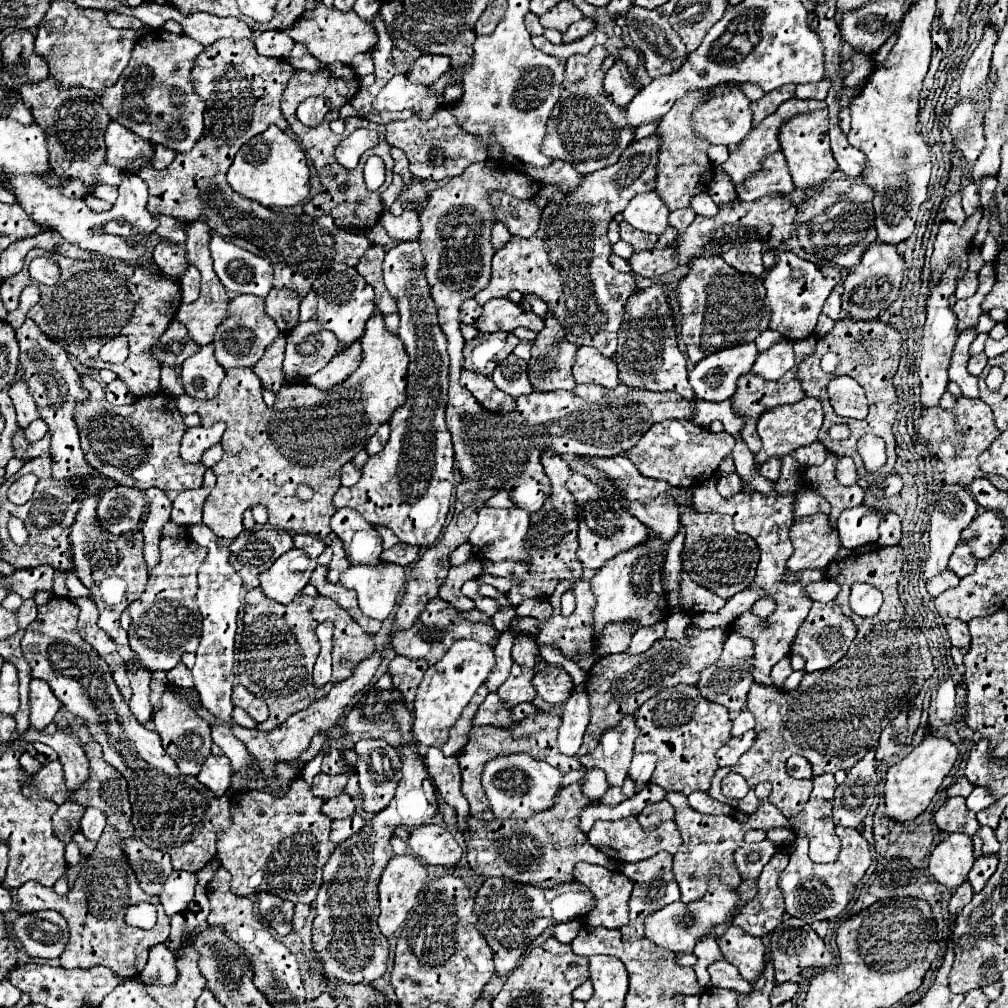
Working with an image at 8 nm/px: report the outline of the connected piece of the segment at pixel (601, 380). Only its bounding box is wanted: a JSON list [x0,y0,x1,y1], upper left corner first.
[572,346,620,388]

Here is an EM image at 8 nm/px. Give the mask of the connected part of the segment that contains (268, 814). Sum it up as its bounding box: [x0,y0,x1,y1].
[218,778,334,904]

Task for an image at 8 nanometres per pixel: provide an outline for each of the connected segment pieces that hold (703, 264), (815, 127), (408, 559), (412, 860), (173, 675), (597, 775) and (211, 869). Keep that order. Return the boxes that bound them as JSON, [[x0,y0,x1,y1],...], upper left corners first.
[[676,256,772,364],[780,108,838,190],[382,544,420,566],[378,854,428,938],[168,662,193,688],[584,768,608,800],[198,862,220,886]]

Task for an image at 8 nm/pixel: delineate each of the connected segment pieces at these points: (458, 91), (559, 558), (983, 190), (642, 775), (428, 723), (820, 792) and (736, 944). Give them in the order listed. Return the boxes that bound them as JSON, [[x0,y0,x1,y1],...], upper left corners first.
[[444,85,463,105],[484,450,582,606],[980,176,998,208],[628,752,658,788],[412,640,494,746],[790,774,840,862],[718,926,766,982]]

